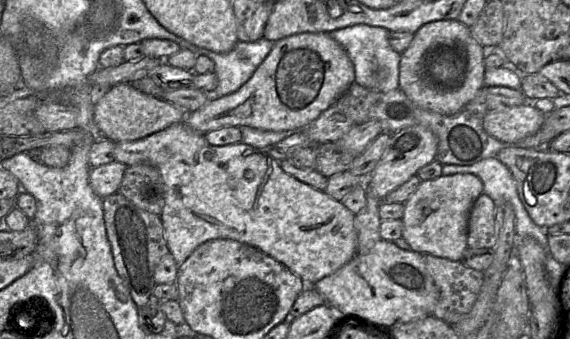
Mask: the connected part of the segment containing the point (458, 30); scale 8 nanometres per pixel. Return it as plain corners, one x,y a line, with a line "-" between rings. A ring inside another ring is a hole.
457,19
437,20
424,24
413,36
409,47
401,53
399,65
399,89
406,97
419,107
452,116
460,112
467,103
475,98
478,92
485,86
483,46
473,36
471,29
-
450,47
460,51
466,62
466,69
461,83
452,88
446,88
435,84
426,74
425,60
427,55
439,48

